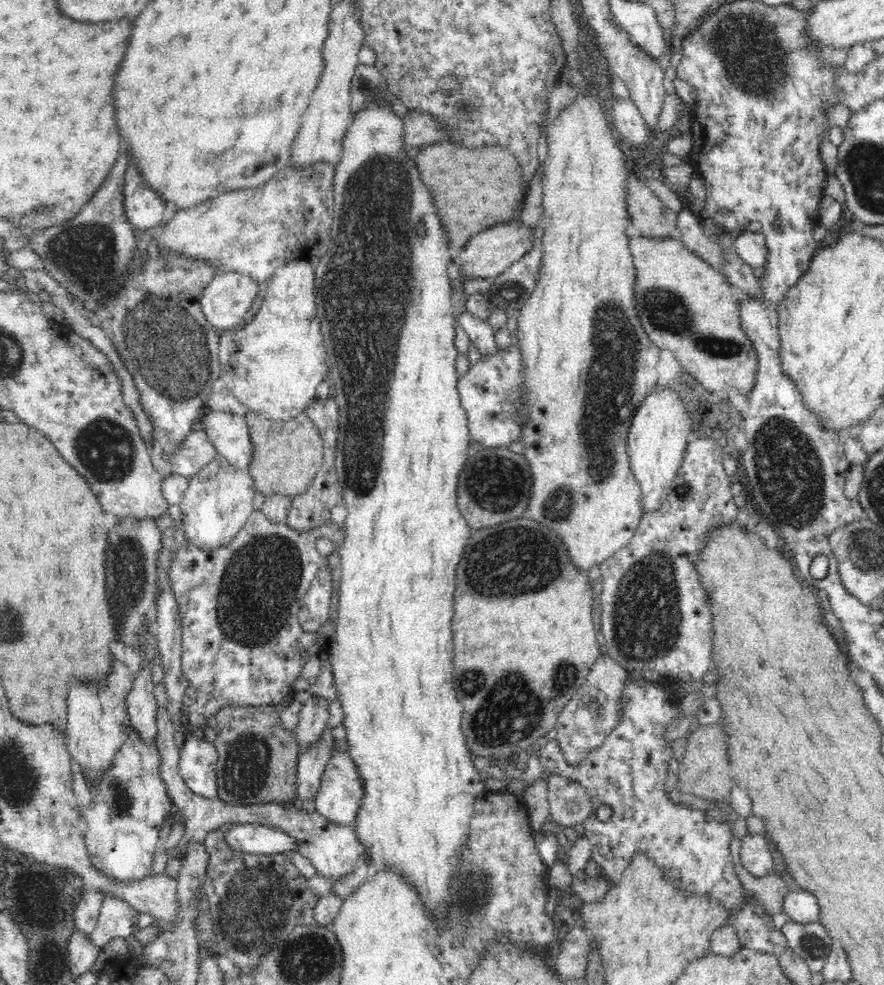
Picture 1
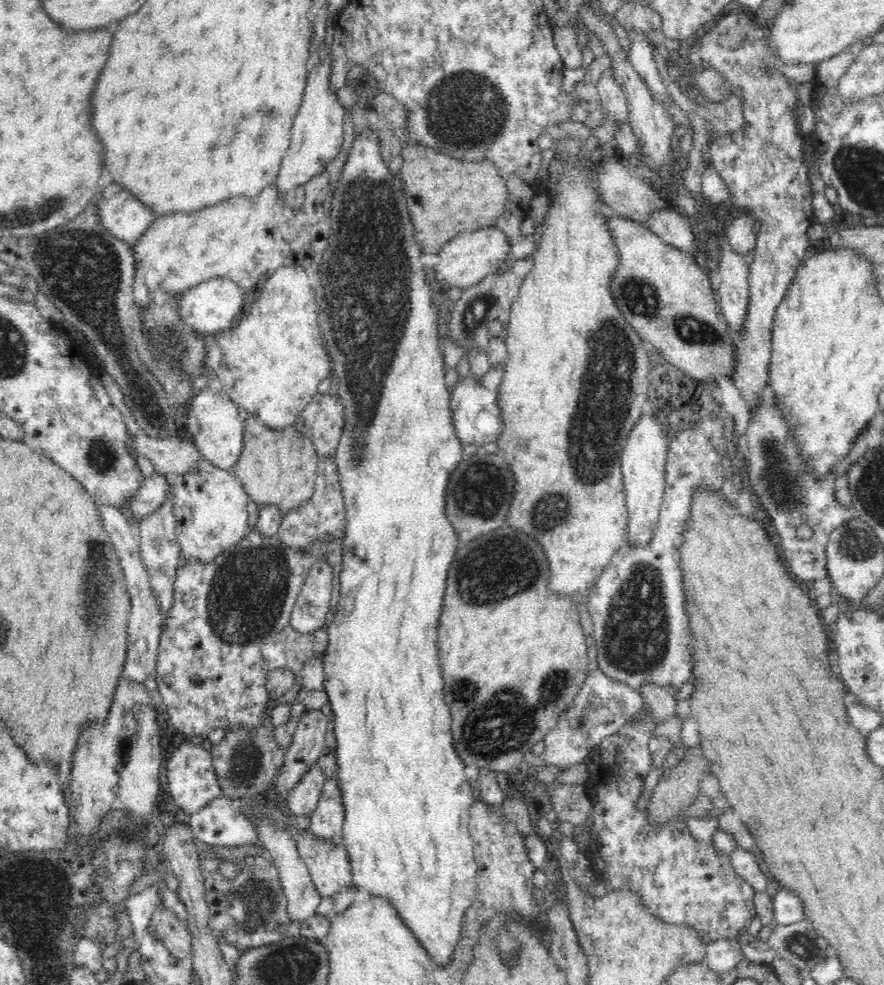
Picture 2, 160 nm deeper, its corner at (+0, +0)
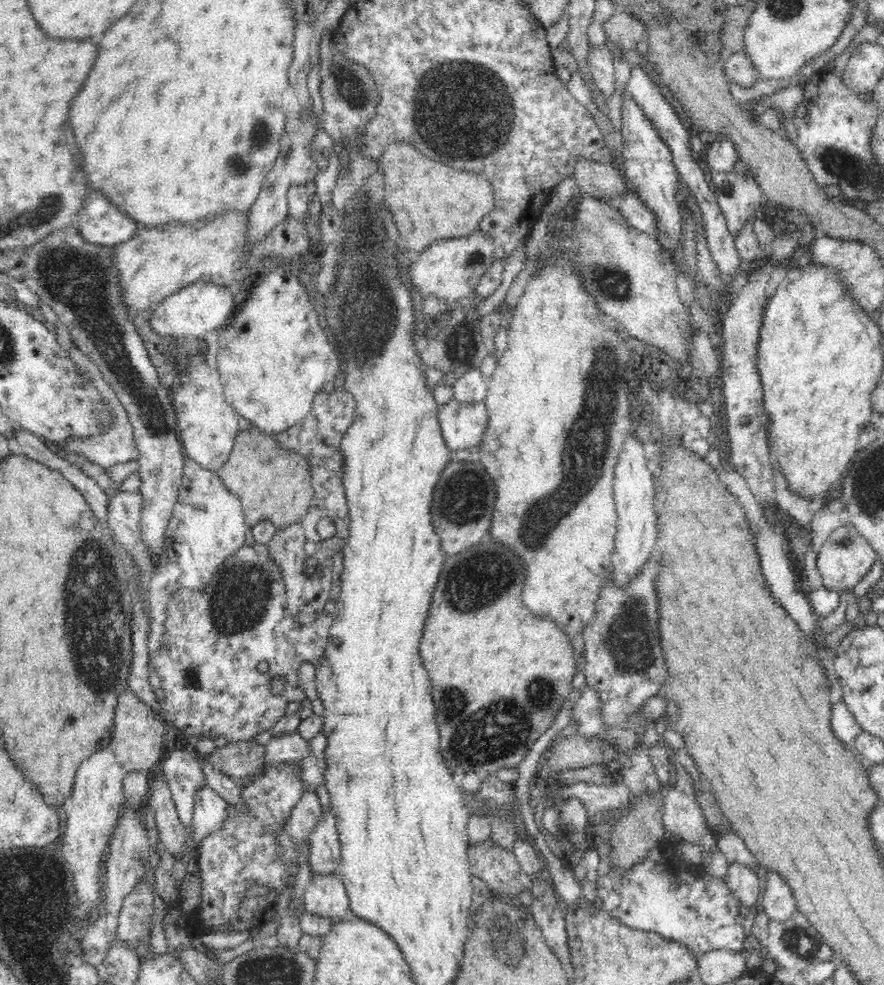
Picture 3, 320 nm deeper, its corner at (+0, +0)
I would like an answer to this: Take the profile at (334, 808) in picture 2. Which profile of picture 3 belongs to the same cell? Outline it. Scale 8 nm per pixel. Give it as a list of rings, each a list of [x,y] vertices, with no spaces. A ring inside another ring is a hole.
[[[331,805],[322,812],[320,822],[310,836],[308,852],[311,874],[328,876],[341,865],[341,845]]]

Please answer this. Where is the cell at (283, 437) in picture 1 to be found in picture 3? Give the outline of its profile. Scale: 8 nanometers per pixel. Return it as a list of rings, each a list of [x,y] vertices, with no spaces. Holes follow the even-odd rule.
[[[253,425],[238,433],[226,464],[216,473],[224,486],[240,498],[248,526],[269,520],[276,530],[282,530],[302,520],[309,512],[313,486],[307,458],[299,452],[282,448],[274,434],[264,433]]]

